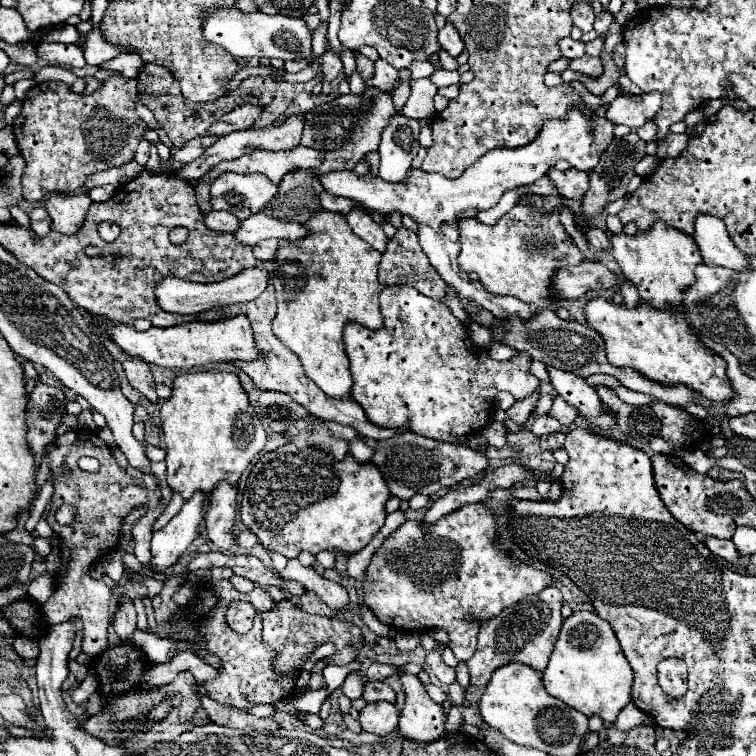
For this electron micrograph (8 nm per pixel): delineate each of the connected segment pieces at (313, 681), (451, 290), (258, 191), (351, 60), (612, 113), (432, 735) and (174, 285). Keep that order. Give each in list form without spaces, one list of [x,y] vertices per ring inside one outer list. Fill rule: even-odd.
[[[324,662],[314,664],[314,668],[312,668],[312,678],[310,678],[310,688],[312,688],[312,690],[318,690],[318,688],[324,686],[324,680],[322,680],[322,668],[324,668],[324,666],[326,666]]]
[[[398,228],[396,234],[388,240],[386,252],[382,254],[378,278],[380,278],[380,284],[384,284],[384,286],[394,286],[394,284],[414,286],[418,292],[422,292],[424,296],[428,296],[428,298],[432,298],[432,300],[438,300],[438,302],[450,302],[450,300],[456,298],[456,300],[460,300],[464,312],[466,312],[470,318],[476,318],[476,316],[482,312],[480,306],[478,306],[474,300],[462,298],[454,286],[446,284],[446,282],[440,278],[440,274],[436,272],[436,268],[430,264],[428,256],[422,252],[422,248],[420,248],[420,244],[418,244],[416,232],[406,230],[406,228]]]
[[[220,174],[210,188],[212,210],[226,210],[244,220],[260,212],[276,194],[278,186],[270,184],[264,174]]]
[[[342,46],[340,58],[344,66],[346,79],[349,81],[350,76],[357,68],[354,53],[353,51],[348,50],[348,48]]]
[[[642,94],[642,100],[630,100],[618,96],[606,110],[606,120],[614,124],[624,124],[628,128],[640,128],[646,122],[654,118],[654,114],[660,110],[660,94]]]
[[[402,674],[402,684],[406,692],[406,704],[400,716],[398,732],[402,738],[412,742],[430,744],[444,736],[446,714],[442,714],[440,704],[436,704],[424,690],[418,676]]]
[[[248,268],[232,278],[214,282],[214,284],[196,284],[196,282],[188,282],[180,278],[164,278],[156,288],[156,300],[166,312],[198,314],[198,312],[206,312],[206,310],[226,306],[226,304],[230,306],[230,304],[254,300],[266,290],[266,286],[268,286],[268,272],[262,268]]]

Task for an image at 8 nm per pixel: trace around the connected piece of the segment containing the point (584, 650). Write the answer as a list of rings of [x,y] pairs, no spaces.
[[[574,612],[564,620],[550,662],[542,674],[548,694],[586,716],[596,714],[606,722],[614,722],[618,712],[632,702],[632,668],[622,654],[612,626],[596,612]]]

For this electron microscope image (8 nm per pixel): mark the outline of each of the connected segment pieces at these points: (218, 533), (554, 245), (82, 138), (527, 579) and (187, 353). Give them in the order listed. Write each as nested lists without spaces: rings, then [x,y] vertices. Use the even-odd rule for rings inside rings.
[[[222,480],[216,484],[212,498],[206,506],[206,534],[214,546],[220,550],[228,550],[234,542],[232,526],[234,526],[234,514],[236,514],[236,486]]]
[[[516,202],[514,208],[504,214],[494,226],[482,224],[476,218],[458,218],[458,232],[460,232],[460,256],[458,266],[466,272],[476,272],[478,280],[484,284],[484,288],[492,294],[508,294],[516,296],[522,302],[534,304],[536,308],[550,308],[550,280],[556,268],[564,268],[570,264],[580,264],[584,260],[584,254],[570,242],[568,234],[564,232],[564,226],[558,220],[558,212],[542,214],[532,204],[520,204]]]
[[[114,76],[92,94],[74,92],[64,82],[40,82],[24,98],[22,112],[12,124],[20,154],[26,160],[22,174],[24,198],[36,202],[52,192],[76,192],[90,174],[134,158],[136,146],[148,128],[134,112],[136,80]]]
[[[482,502],[466,504],[442,516],[434,524],[426,524],[420,520],[406,520],[388,538],[384,538],[382,546],[372,554],[370,566],[362,582],[364,604],[374,612],[374,616],[380,622],[392,626],[398,634],[430,632],[434,628],[446,630],[450,638],[448,646],[452,648],[456,660],[472,658],[477,648],[478,630],[484,620],[498,616],[504,608],[552,584],[552,576],[548,572],[522,564],[514,556],[504,552],[502,550],[504,546],[496,542],[498,540],[496,530],[498,530],[496,514],[492,506]],[[466,616],[473,616],[474,620],[467,621]]]
[[[240,314],[240,316],[232,316],[232,318],[224,318],[224,320],[216,320],[216,322],[186,322],[186,324],[178,324],[178,326],[170,326],[170,328],[150,328],[146,332],[136,332],[132,326],[128,324],[114,324],[114,322],[104,322],[100,320],[102,330],[108,332],[108,336],[130,356],[138,356],[144,362],[152,362],[152,364],[160,364],[164,368],[192,368],[192,366],[204,366],[208,362],[250,362],[250,360],[258,360],[260,356],[264,356],[262,350],[258,350],[256,340],[254,340],[254,332],[250,326],[250,320]]]

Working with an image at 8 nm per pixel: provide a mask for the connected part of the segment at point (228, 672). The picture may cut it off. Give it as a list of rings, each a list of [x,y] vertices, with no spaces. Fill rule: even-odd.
[[[212,580],[212,588],[220,598],[218,608],[214,608],[214,612],[204,622],[200,622],[200,628],[198,628],[196,634],[186,636],[188,642],[196,644],[192,648],[194,652],[196,652],[196,648],[200,648],[200,650],[206,650],[206,652],[214,652],[222,660],[222,670],[218,672],[218,678],[204,682],[208,696],[216,702],[230,704],[230,706],[236,706],[236,708],[242,708],[242,710],[248,710],[250,704],[278,702],[284,696],[284,692],[282,692],[280,684],[276,682],[276,672],[270,668],[270,658],[274,656],[274,652],[266,650],[266,646],[262,644],[262,638],[260,638],[262,636],[262,612],[274,608],[270,594],[266,594],[262,588],[254,588],[248,594],[240,594],[232,588],[232,584],[228,580]],[[232,602],[250,602],[256,608],[254,626],[252,626],[250,632],[238,634],[226,624],[224,614],[226,614],[228,606]]]

